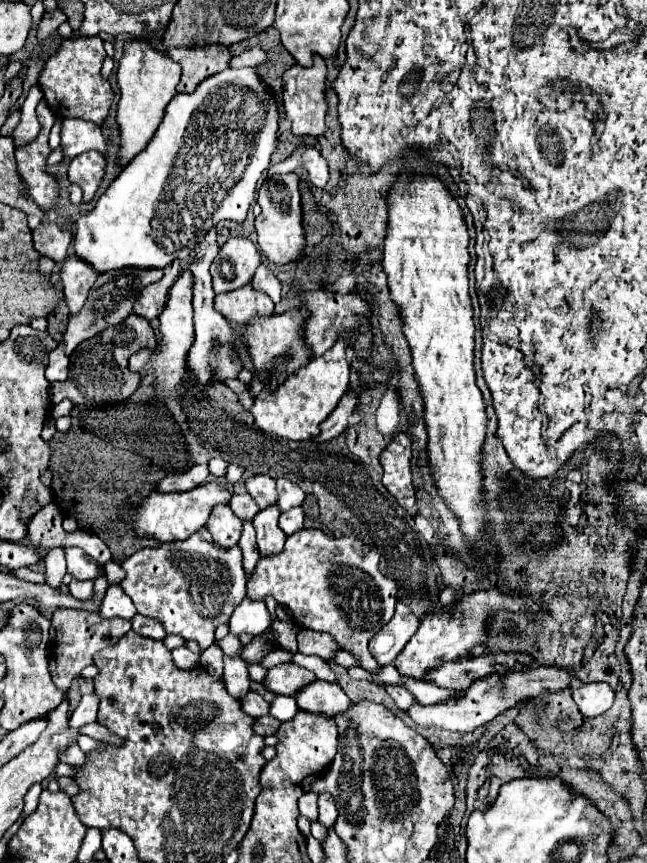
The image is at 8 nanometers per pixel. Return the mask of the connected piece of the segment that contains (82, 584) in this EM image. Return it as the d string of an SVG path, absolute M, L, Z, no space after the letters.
M72 579L68 589L70 589L70 595L74 595L78 599L86 599L92 593L92 581L76 581L76 579Z

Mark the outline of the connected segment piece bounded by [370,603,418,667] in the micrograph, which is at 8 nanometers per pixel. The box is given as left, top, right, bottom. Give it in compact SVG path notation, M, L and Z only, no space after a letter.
M398 603L394 617L370 641L370 651L378 665L390 665L394 657L404 649L408 639L416 633L416 629L418 617L414 617L414 613L404 603Z

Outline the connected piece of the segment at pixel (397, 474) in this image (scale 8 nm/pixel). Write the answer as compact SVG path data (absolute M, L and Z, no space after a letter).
M396 433L380 455L384 467L382 483L402 509L416 515L416 487L412 483L412 439L406 433Z

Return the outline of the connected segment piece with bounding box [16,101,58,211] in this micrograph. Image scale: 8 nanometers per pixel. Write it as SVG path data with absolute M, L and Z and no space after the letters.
M40 101L36 107L38 121L42 125L40 135L30 145L16 149L16 163L22 181L28 187L28 197L36 201L40 209L52 209L58 203L58 183L52 175L46 173L46 157L50 155L48 133L54 125L54 113L48 109L46 101Z

